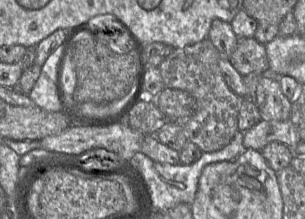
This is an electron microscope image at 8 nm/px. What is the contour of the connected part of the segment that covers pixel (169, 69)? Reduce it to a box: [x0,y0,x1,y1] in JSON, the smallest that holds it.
[159,39,241,153]

